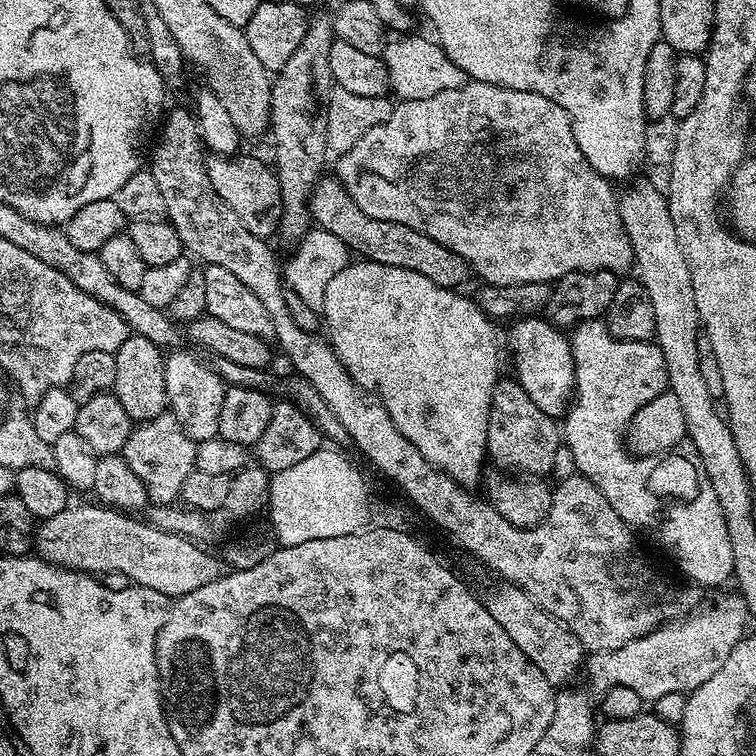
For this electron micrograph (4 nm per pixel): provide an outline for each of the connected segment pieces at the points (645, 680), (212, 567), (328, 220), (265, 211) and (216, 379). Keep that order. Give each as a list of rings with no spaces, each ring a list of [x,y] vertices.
[[[731,590],[717,598],[713,604],[705,603],[691,614],[661,624],[659,628],[618,650],[588,652],[586,676],[596,694],[603,694],[614,686],[630,686],[645,702],[660,700],[663,696],[676,696],[692,692],[707,682],[730,658],[730,650],[746,635],[744,627],[750,623],[748,607],[739,591]]]
[[[92,504],[69,506],[53,518],[41,521],[34,536],[37,555],[60,568],[74,569],[76,572],[86,572],[89,575],[120,574],[141,589],[162,593],[169,598],[185,596],[223,573],[221,559],[196,546],[197,543],[193,539],[162,531],[150,522],[143,519],[140,521],[139,517],[121,512],[119,509]]]
[[[321,175],[315,190],[312,191],[311,205],[315,227],[334,234],[334,238],[341,240],[349,253],[357,257],[373,260],[382,266],[414,270],[414,274],[422,274],[422,278],[430,278],[430,282],[453,290],[463,289],[463,284],[467,282],[468,276],[470,277],[468,263],[458,254],[454,254],[454,250],[446,250],[446,246],[434,242],[434,238],[418,230],[410,230],[410,226],[402,222],[370,218],[370,214],[366,214],[366,210],[360,209],[358,202],[350,198],[346,186],[342,186],[342,182],[336,179],[335,175]]]
[[[213,155],[207,161],[208,177],[214,186],[214,190],[218,194],[218,198],[222,198],[222,202],[226,202],[226,206],[230,206],[230,210],[234,210],[234,214],[238,214],[238,222],[242,222],[242,226],[246,226],[246,230],[250,230],[250,234],[261,238],[268,238],[279,229],[280,226],[280,210],[282,208],[282,194],[278,186],[278,178],[275,171],[271,167],[268,168],[256,156],[237,155],[235,158],[231,156]]]
[[[174,350],[165,357],[168,408],[192,440],[209,440],[220,434],[218,418],[222,415],[222,398],[226,385],[211,363],[203,364],[198,357],[184,351]]]

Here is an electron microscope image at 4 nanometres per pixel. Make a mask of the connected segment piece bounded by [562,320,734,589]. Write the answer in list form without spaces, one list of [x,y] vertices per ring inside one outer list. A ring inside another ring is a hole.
[[[586,320],[576,325],[571,329],[570,341],[576,367],[576,391],[562,420],[562,440],[570,454],[574,454],[577,473],[598,486],[606,502],[614,506],[618,518],[626,521],[629,528],[637,533],[645,532],[650,539],[657,540],[692,579],[689,581],[693,585],[707,589],[716,588],[727,580],[729,583],[733,579],[734,550],[730,550],[730,534],[726,534],[722,506],[718,506],[714,486],[710,486],[710,478],[706,478],[706,466],[702,466],[702,458],[696,449],[685,442],[671,452],[661,452],[659,456],[634,456],[622,450],[628,423],[634,414],[667,389],[666,362],[660,348],[654,342],[626,342],[614,338],[608,332],[607,324],[600,320]]]

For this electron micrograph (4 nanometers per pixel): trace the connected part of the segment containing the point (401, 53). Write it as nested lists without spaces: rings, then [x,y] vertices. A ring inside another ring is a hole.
[[[400,34],[385,43],[382,59],[388,71],[388,87],[397,101],[434,98],[442,90],[458,90],[469,78],[461,68],[454,66],[435,39],[424,36]]]

